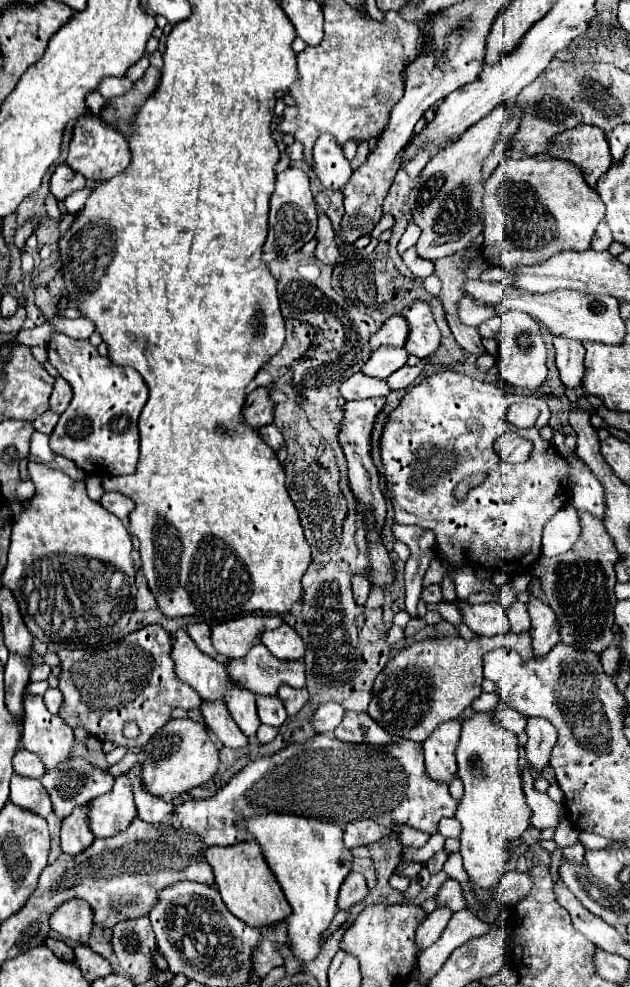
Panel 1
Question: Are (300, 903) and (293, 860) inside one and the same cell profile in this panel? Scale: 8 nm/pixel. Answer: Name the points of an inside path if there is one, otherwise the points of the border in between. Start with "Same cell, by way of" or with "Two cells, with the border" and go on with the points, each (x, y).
Same cell, by way of (298, 883)

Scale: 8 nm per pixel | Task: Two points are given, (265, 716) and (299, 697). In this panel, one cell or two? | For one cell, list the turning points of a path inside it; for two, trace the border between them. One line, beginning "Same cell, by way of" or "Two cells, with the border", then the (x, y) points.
Two cells, with the border (276, 695), (279, 697), (279, 700), (281, 700), (281, 702), (284, 704), (284, 707), (286, 708), (289, 718)

